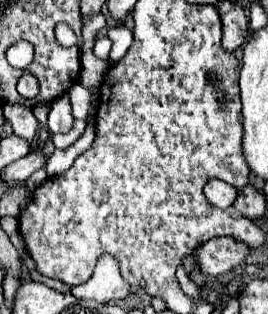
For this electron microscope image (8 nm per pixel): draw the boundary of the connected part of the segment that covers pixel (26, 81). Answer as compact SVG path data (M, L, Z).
M25 72L25 74L19 78L17 92L19 92L21 96L25 96L25 98L33 98L33 96L39 92L39 82L35 80L35 76L31 76L31 74Z

